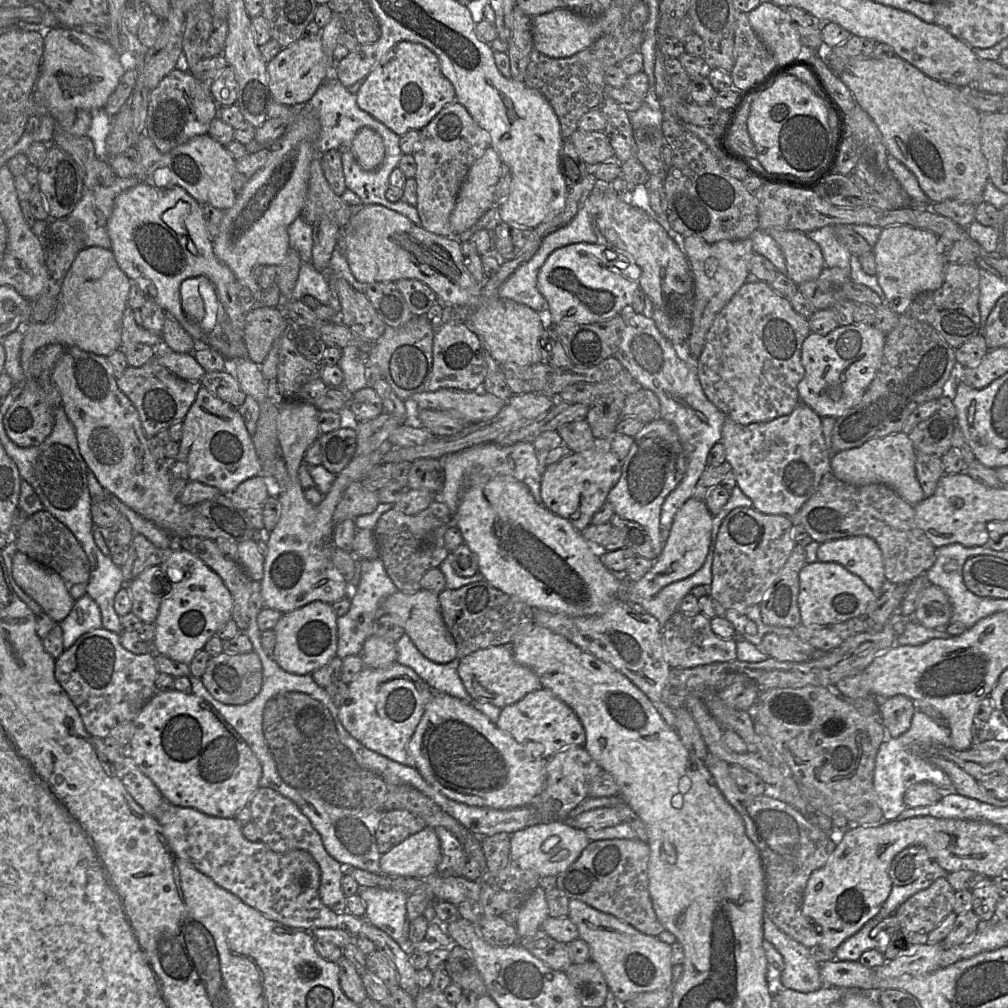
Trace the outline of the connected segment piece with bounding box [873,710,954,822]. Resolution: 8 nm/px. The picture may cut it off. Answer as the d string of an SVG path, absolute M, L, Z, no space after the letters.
M918 710L914 712L907 732L898 738L886 737L881 743L876 755L873 782L883 813L883 821L895 820L907 808L903 797L913 784L930 782L943 792L954 791L949 776L923 756L927 754L924 748L929 746L951 747L951 731L948 726L937 724Z

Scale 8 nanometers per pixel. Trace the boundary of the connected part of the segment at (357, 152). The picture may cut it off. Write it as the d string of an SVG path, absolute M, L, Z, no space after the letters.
M369 127L358 130L351 143L351 151L358 164L366 171L378 169L385 159L383 139Z

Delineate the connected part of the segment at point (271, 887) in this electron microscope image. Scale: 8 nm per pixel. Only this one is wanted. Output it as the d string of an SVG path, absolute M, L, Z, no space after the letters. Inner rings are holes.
M163 800L157 821L169 847L182 860L191 863L221 888L255 908L270 920L298 930L317 928L341 929L353 937L371 940L383 952L397 972L399 987L415 996L419 991L416 970L410 962L408 950L401 948L388 934L345 912L336 914L325 906L319 895L321 871L313 856L305 850L277 853L260 841L250 842L242 833L242 826L233 818L206 815L194 808L180 807Z

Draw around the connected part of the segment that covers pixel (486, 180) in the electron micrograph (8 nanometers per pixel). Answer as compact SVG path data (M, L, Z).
M490 146L470 167L450 215L456 235L470 229L495 204L495 189L501 176L502 160Z

